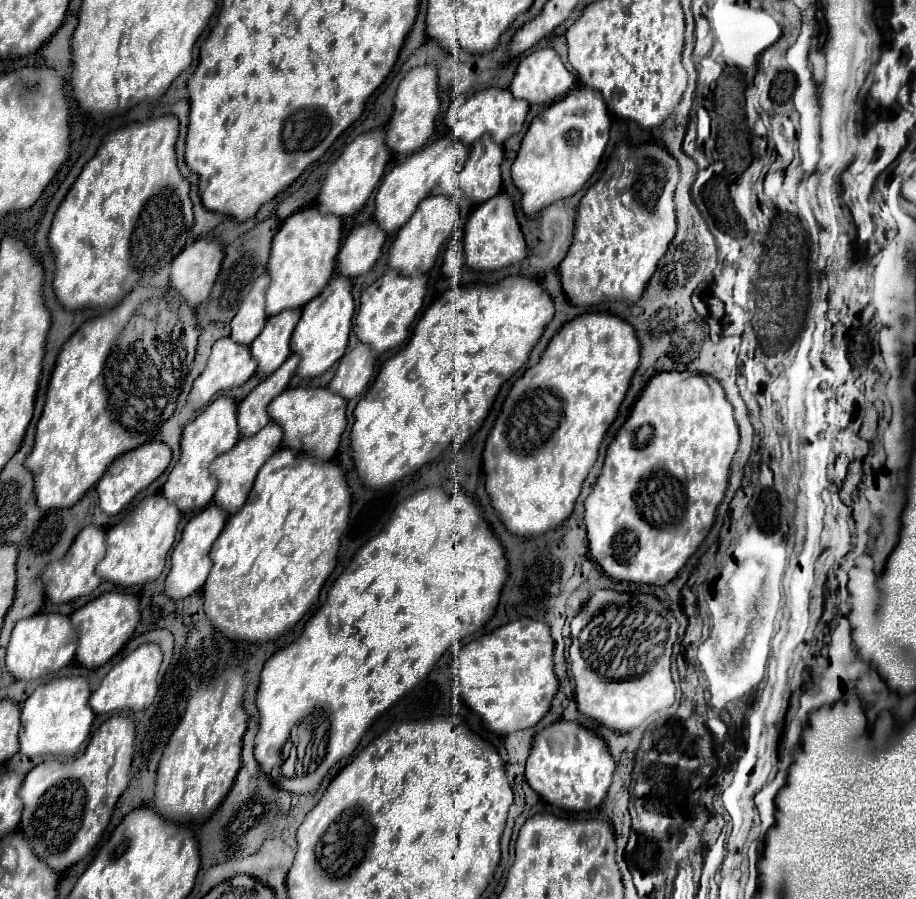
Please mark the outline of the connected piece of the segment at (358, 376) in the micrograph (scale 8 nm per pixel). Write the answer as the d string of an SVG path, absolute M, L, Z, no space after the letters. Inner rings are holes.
M358 343L350 353L340 359L336 375L328 387L344 399L354 399L368 391L374 367L376 355L372 353L372 349L364 343Z

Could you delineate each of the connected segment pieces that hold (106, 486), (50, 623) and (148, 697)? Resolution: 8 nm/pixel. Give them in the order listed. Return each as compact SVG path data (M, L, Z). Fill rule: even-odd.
M150 441L140 445L138 449L132 449L124 455L120 455L104 473L104 477L100 479L96 491L98 491L98 499L100 499L100 509L106 515L116 515L120 513L140 491L144 491L154 479L158 479L166 467L170 465L172 453L168 449L168 445L160 443L160 441Z
M38 613L16 623L6 647L6 669L22 681L32 681L46 677L62 667L66 667L76 653L78 635L70 619L60 613Z
M144 643L140 645L136 651L132 651L130 655L126 655L120 663L116 663L110 673L102 679L100 687L92 693L90 697L90 707L96 715L106 715L112 711L122 711L122 709L130 709L130 711L142 711L148 705L152 705L156 693L158 693L158 683L156 683L156 675L162 663L162 651L156 643Z

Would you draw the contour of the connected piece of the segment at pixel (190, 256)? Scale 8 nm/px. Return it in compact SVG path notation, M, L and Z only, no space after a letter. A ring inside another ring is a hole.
M208 237L188 245L174 261L170 283L180 295L192 305L200 305L208 295L218 277L224 257L220 239Z

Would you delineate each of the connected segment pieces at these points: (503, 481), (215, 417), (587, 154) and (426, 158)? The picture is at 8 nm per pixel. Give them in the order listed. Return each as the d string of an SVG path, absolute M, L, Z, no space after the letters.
M584 313L568 321L548 343L540 361L510 389L482 453L486 491L506 529L520 537L536 537L556 529L574 509L580 487L598 457L598 447L616 419L630 379L640 363L640 343L632 325L612 313Z
M218 397L212 401L192 423L188 423L182 431L182 455L174 469L168 475L168 481L162 487L162 493L168 501L176 503L180 511L190 509L204 509L204 505L210 505L214 493L216 493L216 479L210 473L210 463L230 451L240 439L238 423L236 423L236 401L230 397Z
M576 87L564 99L552 103L542 113L538 113L532 119L532 123L522 139L522 147L518 151L516 161L512 163L512 179L514 179L514 185L522 191L524 213L536 215L550 203L570 197L576 191L580 191L584 187L584 183L592 177L592 173L598 169L600 157L608 143L608 131L610 131L610 115L608 115L606 103L604 103L600 91L592 91L590 87Z
M447 133L442 139L434 141L432 145L424 147L422 151L412 153L404 163L396 165L384 177L382 185L378 187L378 193L376 193L376 211L374 211L374 219L378 221L378 225L386 233L398 231L412 217L412 211L416 211L418 203L430 195L430 191L438 183L438 179L445 177L445 173L446 175L456 174L456 172L458 174L464 167L467 159L468 147L462 145L456 137L452 137L451 133Z

